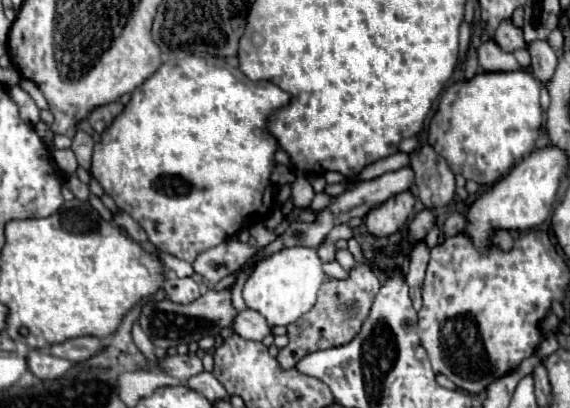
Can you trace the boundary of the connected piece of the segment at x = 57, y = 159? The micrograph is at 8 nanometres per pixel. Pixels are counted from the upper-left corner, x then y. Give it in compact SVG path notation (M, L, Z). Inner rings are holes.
M53 150L51 160L53 160L55 168L61 170L61 172L75 174L75 170L77 170L77 158L71 150Z

